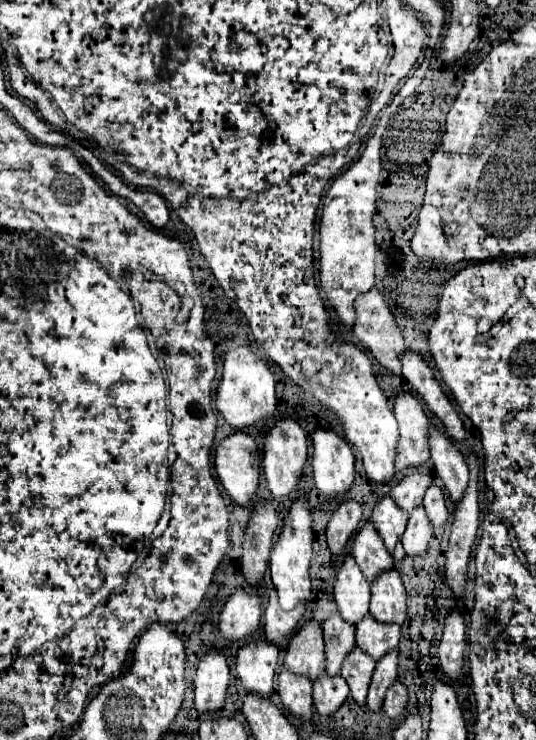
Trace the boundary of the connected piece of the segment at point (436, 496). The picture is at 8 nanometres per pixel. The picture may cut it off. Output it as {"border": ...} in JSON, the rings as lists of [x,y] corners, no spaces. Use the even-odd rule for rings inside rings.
{"border":[[[431,484],[427,488],[423,506],[425,506],[427,516],[429,516],[429,520],[431,520],[433,526],[441,526],[449,518],[449,510],[447,510],[447,500],[445,500],[443,488],[439,488],[437,484]]]}

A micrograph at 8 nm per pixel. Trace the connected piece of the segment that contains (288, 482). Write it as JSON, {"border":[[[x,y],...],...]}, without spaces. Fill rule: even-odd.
{"border":[[[283,416],[265,436],[263,446],[263,472],[267,486],[275,500],[281,500],[285,494],[293,492],[297,486],[297,478],[303,474],[303,466],[307,462],[307,434],[299,426],[299,422],[291,416]]]}

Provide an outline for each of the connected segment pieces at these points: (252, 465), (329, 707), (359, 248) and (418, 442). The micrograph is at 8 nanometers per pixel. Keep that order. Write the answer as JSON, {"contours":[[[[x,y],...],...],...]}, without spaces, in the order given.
{"contours":[[[[233,432],[217,444],[215,472],[235,502],[249,504],[253,500],[259,484],[259,468],[257,444],[247,432]]],[[[323,672],[319,680],[313,682],[313,704],[317,712],[331,716],[347,698],[349,686],[341,676],[329,676]]],[[[381,118],[375,132],[367,140],[361,156],[353,162],[323,196],[323,214],[319,226],[319,244],[321,244],[321,270],[319,280],[323,292],[333,304],[339,320],[345,326],[353,326],[355,322],[355,300],[371,284],[375,284],[375,226],[373,226],[373,210],[375,210],[375,186],[379,184],[381,174],[381,150],[383,138],[387,130],[387,118]]],[[[399,392],[395,398],[393,410],[399,422],[399,444],[397,444],[397,458],[395,468],[419,468],[429,462],[429,444],[427,444],[427,430],[429,418],[425,416],[423,404],[409,392]]]]}

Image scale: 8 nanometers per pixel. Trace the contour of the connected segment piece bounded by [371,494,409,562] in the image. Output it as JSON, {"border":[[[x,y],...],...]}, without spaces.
{"border":[[[389,494],[377,500],[373,514],[371,514],[371,522],[375,524],[379,534],[383,534],[385,546],[391,552],[395,562],[399,562],[405,556],[403,546],[401,546],[401,536],[407,526],[407,516],[409,514],[405,510],[401,510]]]}

